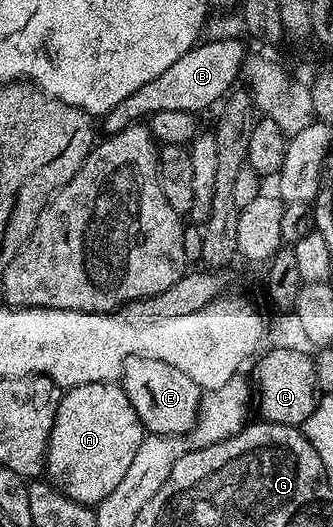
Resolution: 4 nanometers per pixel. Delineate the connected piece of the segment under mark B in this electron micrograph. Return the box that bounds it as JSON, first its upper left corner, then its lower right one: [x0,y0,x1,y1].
[104,38,247,134]

